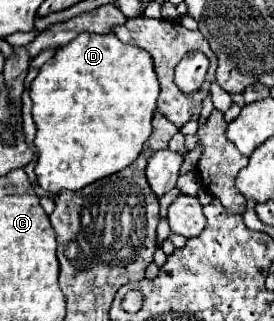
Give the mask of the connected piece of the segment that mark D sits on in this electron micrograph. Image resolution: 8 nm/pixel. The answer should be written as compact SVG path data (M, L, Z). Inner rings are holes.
M113 33L77 35L39 69L37 79L31 83L33 121L37 125L33 143L39 151L35 175L39 185L49 193L79 191L93 181L123 171L131 161L135 161L151 135L151 119L157 107L157 97L159 81L149 53L121 43Z

